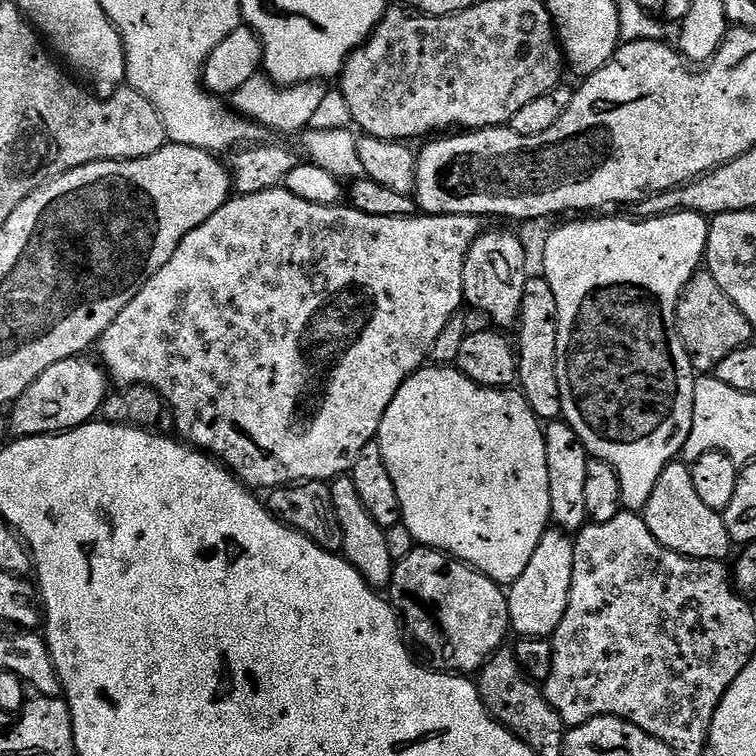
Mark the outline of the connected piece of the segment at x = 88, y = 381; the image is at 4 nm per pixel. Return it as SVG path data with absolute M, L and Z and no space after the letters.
M87 355L71 356L62 362L54 362L11 405L10 432L13 437L23 438L25 436L55 436L58 432L69 432L75 428L81 428L84 424L97 419L100 408L104 404L110 391L110 377L103 364L95 359L87 360Z

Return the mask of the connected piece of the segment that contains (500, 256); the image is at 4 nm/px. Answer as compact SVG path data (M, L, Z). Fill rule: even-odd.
M481 231L479 238L470 246L464 263L464 299L467 307L482 311L497 329L515 329L529 275L524 244L514 233Z

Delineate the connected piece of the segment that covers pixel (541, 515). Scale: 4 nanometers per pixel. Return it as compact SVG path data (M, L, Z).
M425 366L410 378L406 378L406 382L402 382L398 394L394 394L394 402L386 406L378 443L382 450L382 458L386 458L386 470L390 470L390 479L394 481L394 490L398 490L398 502L402 502L402 523L406 530L410 530L410 534L414 534L417 545L447 552L449 556L471 564L501 586L510 586L520 577L522 570L526 570L534 550L538 550L538 542L542 542L542 534L548 531L552 519L544 428L534 410L530 410L523 392L512 388L484 388L462 375L460 369L455 366Z

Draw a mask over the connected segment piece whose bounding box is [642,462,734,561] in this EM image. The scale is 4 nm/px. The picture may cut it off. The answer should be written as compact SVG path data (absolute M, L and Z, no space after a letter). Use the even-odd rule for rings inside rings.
M673 462L662 470L662 478L654 485L654 494L642 510L642 515L650 534L662 546L695 560L727 561L728 551L734 548L730 534L724 525L721 513L710 510L702 503L694 490L691 467L684 462Z

